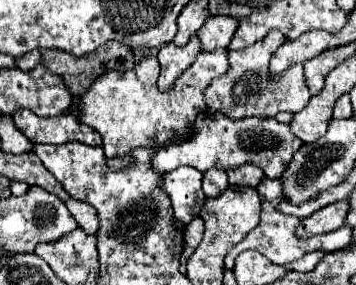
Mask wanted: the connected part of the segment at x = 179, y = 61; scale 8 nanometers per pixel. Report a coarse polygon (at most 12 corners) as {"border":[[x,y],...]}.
{"border":[[197,36],[183,48],[165,44],[161,64],[159,90],[173,88],[175,78],[201,52]]}

